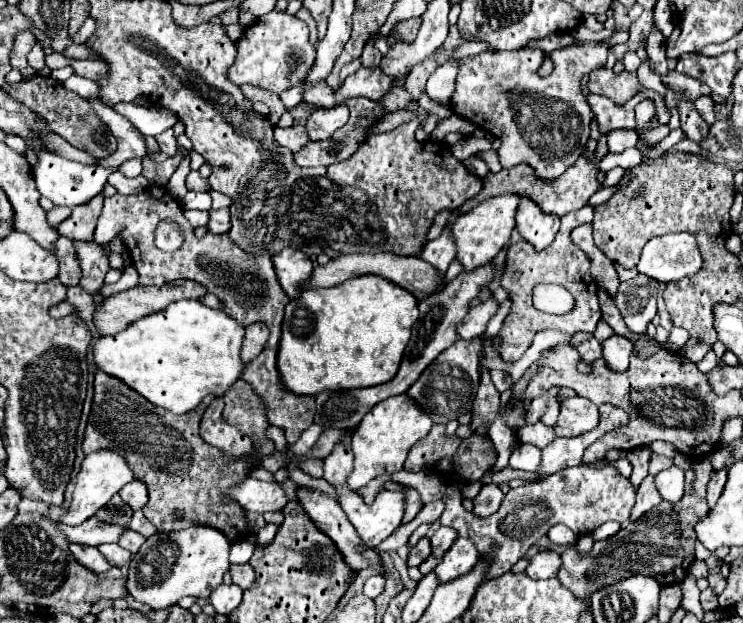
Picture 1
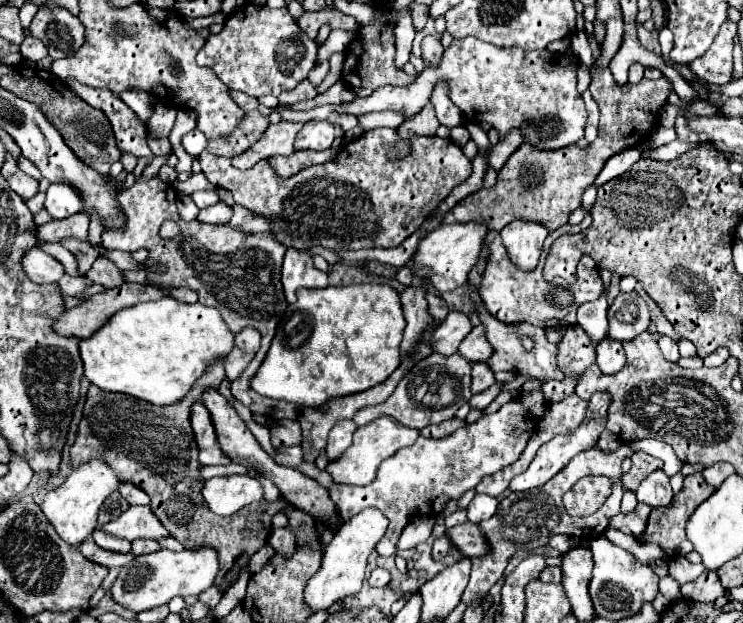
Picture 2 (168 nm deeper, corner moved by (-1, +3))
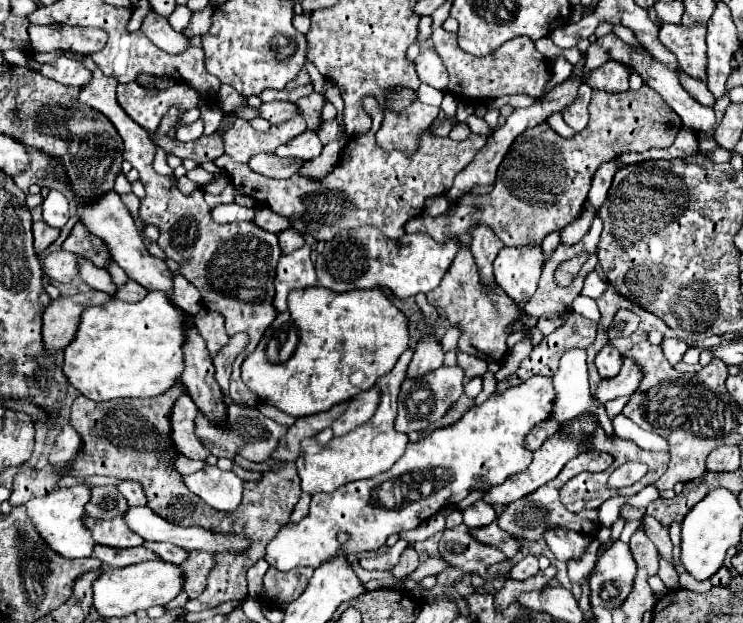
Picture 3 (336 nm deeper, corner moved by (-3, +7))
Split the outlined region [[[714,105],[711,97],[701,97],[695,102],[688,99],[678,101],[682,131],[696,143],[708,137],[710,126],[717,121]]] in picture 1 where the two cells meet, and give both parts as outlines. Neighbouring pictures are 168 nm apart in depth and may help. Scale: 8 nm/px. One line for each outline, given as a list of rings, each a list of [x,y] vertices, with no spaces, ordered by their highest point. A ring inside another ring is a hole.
[[[701,97],[693,103],[702,119],[710,126],[713,126],[717,121],[716,114],[714,114],[714,100],[711,97]]]
[[[682,99],[678,101],[677,106],[680,113],[682,131],[696,143],[708,137],[710,125],[702,119],[694,103],[691,100]]]

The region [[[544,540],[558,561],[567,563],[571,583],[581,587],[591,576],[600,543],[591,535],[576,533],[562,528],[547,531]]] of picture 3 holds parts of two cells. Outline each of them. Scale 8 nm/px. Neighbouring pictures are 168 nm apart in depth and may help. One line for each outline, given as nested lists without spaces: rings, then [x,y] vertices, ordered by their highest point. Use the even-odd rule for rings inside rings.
[[[552,528],[544,536],[546,544],[553,553],[552,555],[558,561],[567,564],[570,561],[580,560],[593,539],[594,537],[591,537],[591,535],[580,534],[562,528]]]
[[[594,538],[580,560],[570,561],[570,563],[568,563],[568,577],[571,579],[571,583],[575,583],[575,585],[581,587],[583,582],[588,580],[588,577],[591,576],[591,573],[593,572],[597,559],[597,549],[599,548],[600,543]]]

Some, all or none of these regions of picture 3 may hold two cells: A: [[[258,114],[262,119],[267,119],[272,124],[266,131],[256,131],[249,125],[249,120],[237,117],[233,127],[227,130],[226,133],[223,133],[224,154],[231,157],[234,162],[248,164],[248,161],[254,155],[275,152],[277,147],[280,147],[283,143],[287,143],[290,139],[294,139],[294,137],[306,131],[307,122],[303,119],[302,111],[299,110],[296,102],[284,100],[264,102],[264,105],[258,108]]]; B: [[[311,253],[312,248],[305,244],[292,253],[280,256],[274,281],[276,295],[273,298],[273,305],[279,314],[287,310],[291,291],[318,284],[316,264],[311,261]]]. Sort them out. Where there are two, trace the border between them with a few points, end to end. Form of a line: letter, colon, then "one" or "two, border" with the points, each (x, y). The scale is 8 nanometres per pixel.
A: two, border (301, 116), (295, 116), (272, 124)
B: one

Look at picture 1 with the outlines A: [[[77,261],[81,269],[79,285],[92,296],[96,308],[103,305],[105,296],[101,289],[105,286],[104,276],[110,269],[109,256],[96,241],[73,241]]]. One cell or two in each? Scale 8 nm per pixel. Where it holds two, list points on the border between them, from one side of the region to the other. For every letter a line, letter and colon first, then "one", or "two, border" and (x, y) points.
A: one

